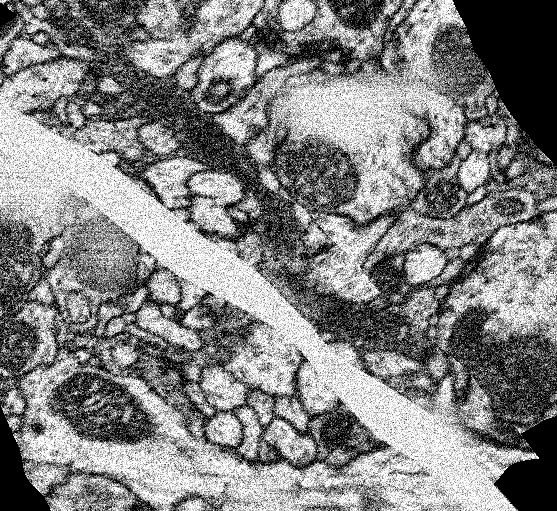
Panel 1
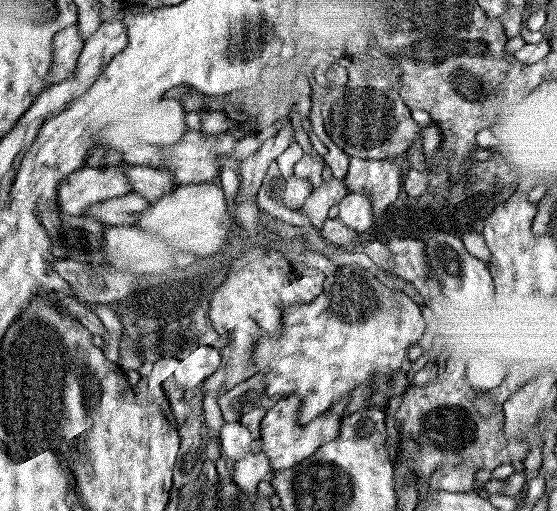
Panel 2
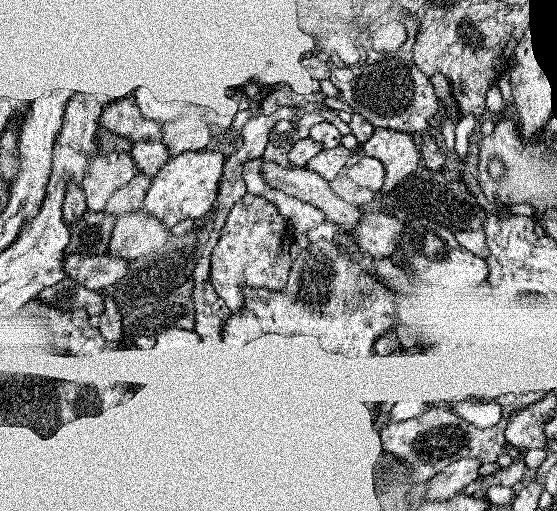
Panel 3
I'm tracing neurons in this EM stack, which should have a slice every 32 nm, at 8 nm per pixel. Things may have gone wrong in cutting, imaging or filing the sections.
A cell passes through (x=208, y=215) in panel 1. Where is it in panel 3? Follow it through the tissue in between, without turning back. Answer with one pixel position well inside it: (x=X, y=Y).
(x=329, y=162)

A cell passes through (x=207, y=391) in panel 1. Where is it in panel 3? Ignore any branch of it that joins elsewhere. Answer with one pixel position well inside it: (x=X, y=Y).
(x=186, y=132)

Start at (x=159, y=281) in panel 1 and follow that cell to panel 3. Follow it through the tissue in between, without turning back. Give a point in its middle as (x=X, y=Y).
(x=324, y=132)

